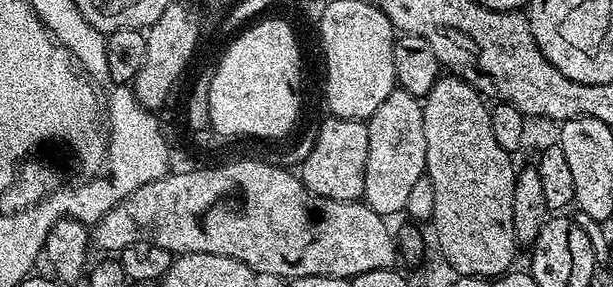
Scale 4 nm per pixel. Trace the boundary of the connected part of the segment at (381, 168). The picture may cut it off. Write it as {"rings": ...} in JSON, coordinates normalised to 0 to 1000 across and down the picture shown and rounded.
{"rings":[[[643,307],[638,334],[631,334],[631,348],[625,348],[625,362],[618,362],[599,415],[599,599],[592,700],[618,749],[653,749],[670,655],[677,655],[685,620],[695,617],[697,474],[690,474],[688,366],[688,345],[670,334],[670,321]]]}

